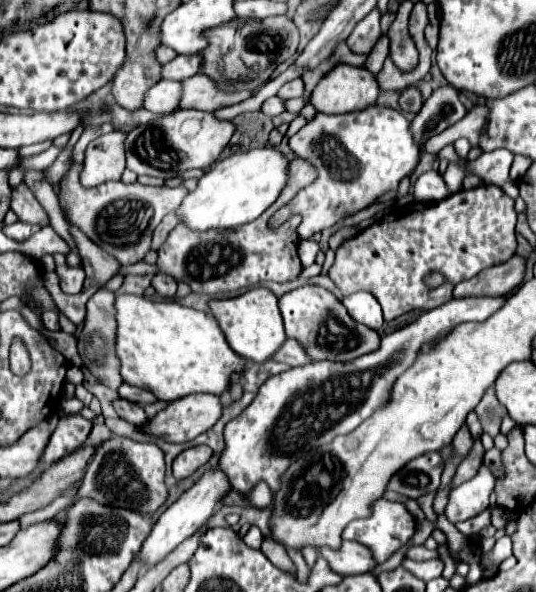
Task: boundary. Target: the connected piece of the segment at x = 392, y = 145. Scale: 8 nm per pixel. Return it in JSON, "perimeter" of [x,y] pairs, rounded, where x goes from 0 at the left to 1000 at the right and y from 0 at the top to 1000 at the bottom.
{"perimeter":[[[690,179],[634,196],[593,189],[586,203],[541,233],[541,250],[552,264],[571,267],[590,280],[593,304],[522,351],[504,368],[500,382],[519,385],[549,361],[560,361],[563,378],[554,392],[563,405],[575,405],[582,395],[619,385],[638,368],[705,341],[713,328],[743,321],[746,304],[765,297],[784,274],[784,247],[772,240],[765,206],[743,186],[713,179]]]}

